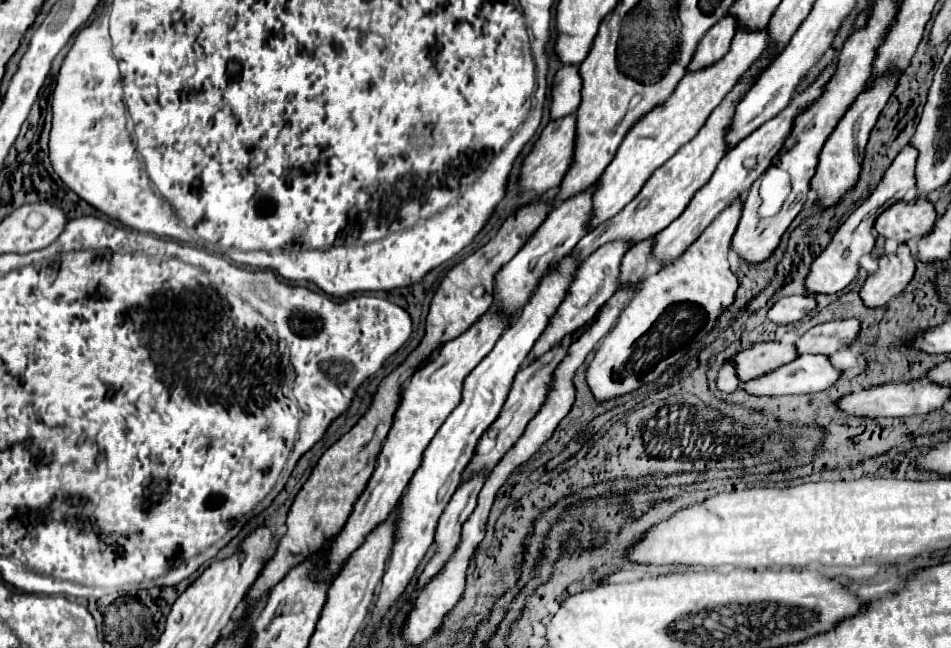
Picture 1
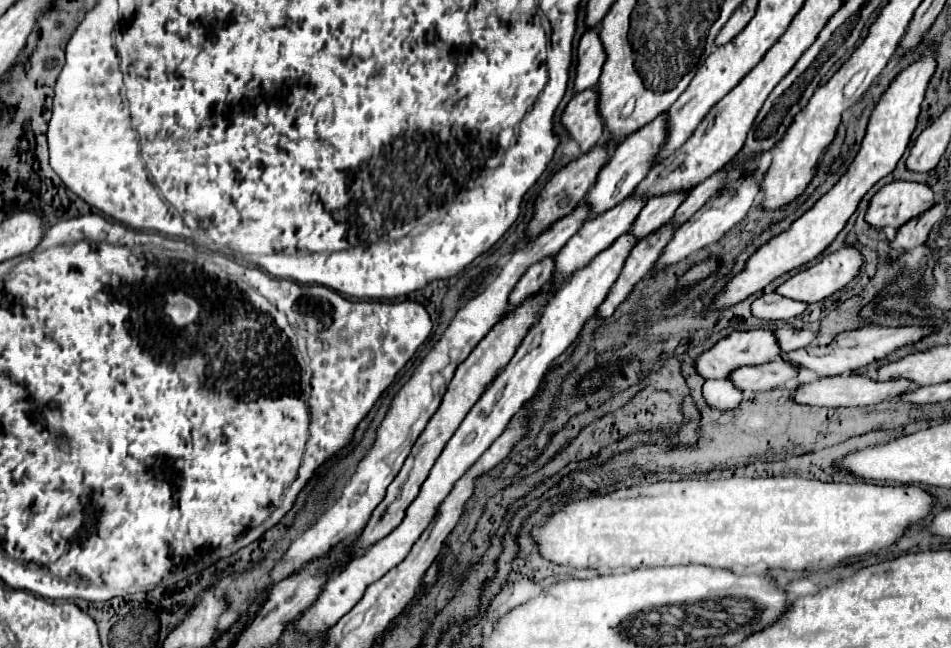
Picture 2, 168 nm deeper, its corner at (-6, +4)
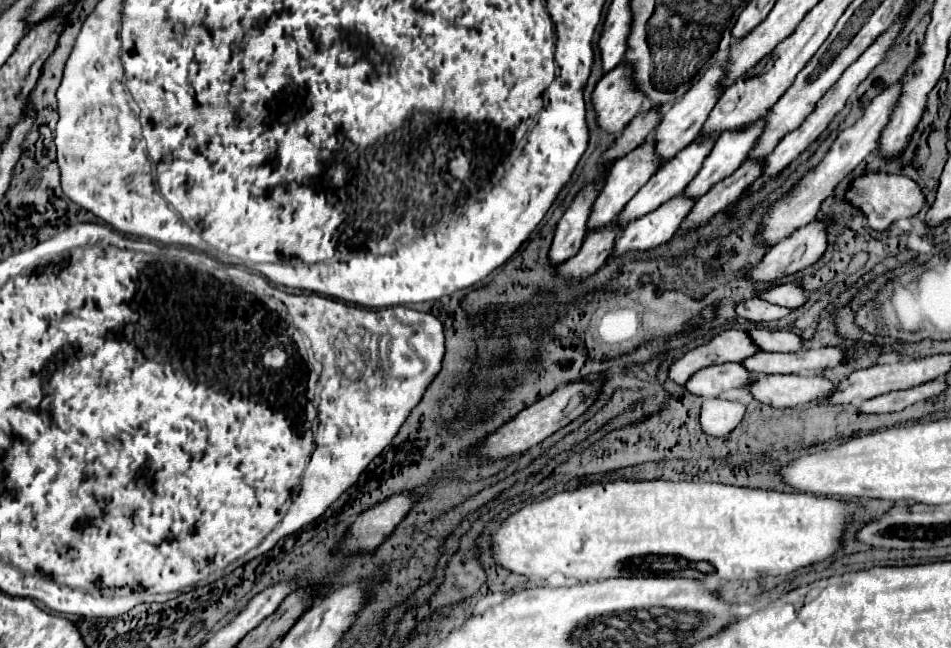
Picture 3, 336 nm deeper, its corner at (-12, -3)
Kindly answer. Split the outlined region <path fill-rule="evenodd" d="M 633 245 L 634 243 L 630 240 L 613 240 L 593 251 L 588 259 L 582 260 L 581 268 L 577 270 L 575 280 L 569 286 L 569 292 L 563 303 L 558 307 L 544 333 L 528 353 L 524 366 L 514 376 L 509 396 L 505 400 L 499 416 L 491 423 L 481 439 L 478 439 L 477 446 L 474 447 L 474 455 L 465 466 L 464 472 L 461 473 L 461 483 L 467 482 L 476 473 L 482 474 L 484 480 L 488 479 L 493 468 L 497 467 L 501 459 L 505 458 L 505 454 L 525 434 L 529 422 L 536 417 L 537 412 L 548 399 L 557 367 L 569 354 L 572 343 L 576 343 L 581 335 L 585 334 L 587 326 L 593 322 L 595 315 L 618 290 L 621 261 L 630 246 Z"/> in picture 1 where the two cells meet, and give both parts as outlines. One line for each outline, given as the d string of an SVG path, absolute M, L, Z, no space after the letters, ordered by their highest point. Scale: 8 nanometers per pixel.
M613 240L593 251L593 254L589 255L588 259L582 260L581 268L577 270L575 280L569 286L567 296L561 303L561 306L558 307L555 315L549 320L544 333L537 339L535 346L528 353L524 365L529 365L530 362L544 355L546 351L560 343L565 335L572 334L574 331L579 330L580 327L593 322L601 307L605 306L605 302L618 290L621 261L625 253L629 251L630 246L633 245L634 243L630 242L630 240Z
M587 326L580 327L579 330L574 331L572 334L565 335L560 343L557 343L556 346L546 351L544 355L530 362L529 365L522 366L517 371L504 407L501 409L497 419L488 427L488 431L485 431L481 439L478 439L477 446L474 447L474 455L469 460L468 465L465 466L464 472L461 473L461 483L467 482L476 473L482 474L484 480L488 479L493 468L497 467L501 459L505 458L505 454L515 446L518 439L521 439L522 435L525 434L526 427L529 426L529 422L536 417L537 412L541 410L546 399L548 399L557 367L565 359L565 356L569 354L572 343L576 343L581 338L581 335L585 334Z

